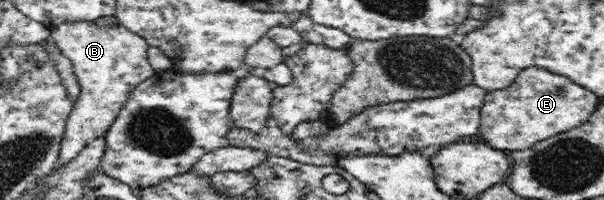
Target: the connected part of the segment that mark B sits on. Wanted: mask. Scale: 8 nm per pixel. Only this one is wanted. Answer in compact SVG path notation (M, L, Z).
M93 21L63 23L52 30L50 37L61 53L71 60L81 87L79 98L74 101L66 121L60 154L52 174L71 161L90 141L106 135L134 88L149 79L154 69L148 60L146 39L120 24L105 27Z

